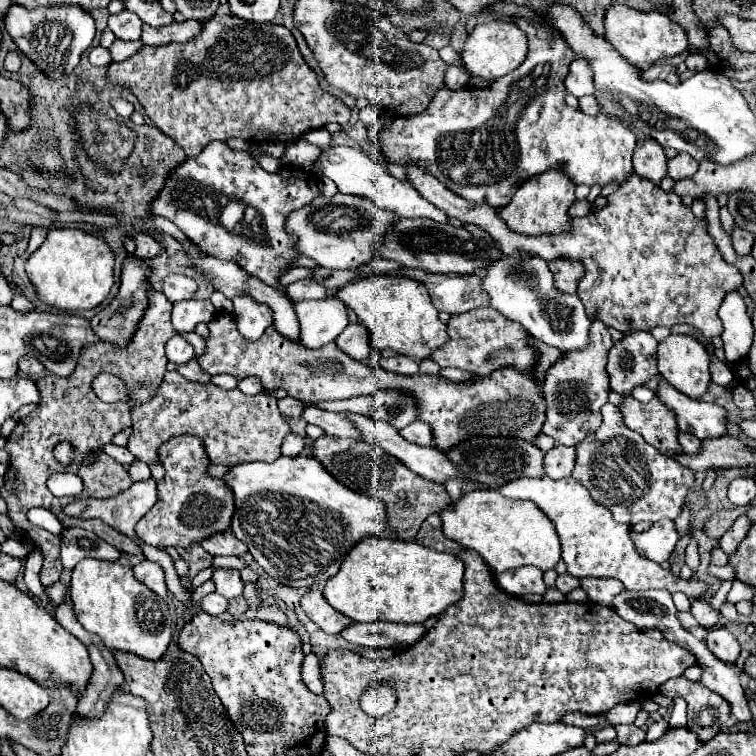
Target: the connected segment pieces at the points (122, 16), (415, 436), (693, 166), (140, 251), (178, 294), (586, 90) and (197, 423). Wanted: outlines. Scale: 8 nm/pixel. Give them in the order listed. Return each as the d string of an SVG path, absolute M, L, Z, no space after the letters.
M123 10L115 16L109 16L109 30L119 40L141 40L141 26L143 22L129 10Z
M417 420L415 424L409 424L407 428L399 430L399 434L401 434L405 440L413 442L413 444L419 444L419 446L435 446L431 426L425 424L425 422L421 422L421 420Z
M677 154L673 160L669 160L669 176L673 180L683 180L683 178L691 178L697 172L699 164L687 156L687 154Z
M137 234L135 244L137 244L137 250L133 256L139 262L151 262L161 254L161 246L149 234Z
M169 274L167 278L163 278L163 294L171 302L189 300L189 298L193 298L195 290L197 290L197 282L189 276Z
M583 60L571 62L569 74L565 78L565 88L569 94L573 94L577 98L591 94L595 90L595 86L591 84L591 70L587 68L587 64L583 64Z
M177 372L165 374L159 390L149 402L131 408L131 420L133 434L127 442L127 450L147 464L157 464L161 446L183 434L191 434L203 440L211 464L233 468L253 460L273 462L281 456L281 442L291 432L287 420L277 408L277 398L269 392L245 396L237 388L223 390L211 382L193 384Z

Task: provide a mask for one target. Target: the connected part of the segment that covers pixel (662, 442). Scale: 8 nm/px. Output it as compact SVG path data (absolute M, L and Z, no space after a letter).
M625 396L625 402L619 404L625 424L631 430L639 432L651 446L665 452L681 452L677 444L677 420L675 412L665 406L659 398L643 404L633 396Z

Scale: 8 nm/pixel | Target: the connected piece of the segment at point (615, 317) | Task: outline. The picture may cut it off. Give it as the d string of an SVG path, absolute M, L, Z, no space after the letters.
M405 164L407 170L407 180L409 184L431 204L435 204L439 210L443 210L449 218L457 218L467 224L477 224L483 228L491 238L495 238L501 244L501 250L505 254L511 254L513 250L527 250L531 254L541 256L543 260L551 262L559 256L571 258L571 260L581 260L585 266L585 276L579 280L577 286L577 296L581 298L587 316L589 318L601 318L603 324L613 326L619 332L631 332L631 330L651 330L653 326L675 326L675 324L689 324L703 332L707 340L713 340L715 336L723 334L723 324L717 316L717 310L721 306L721 300L725 292L737 290L743 284L743 276L735 266L729 266L721 256L719 250L715 248L715 242L711 236L707 236L705 220L697 220L687 208L679 196L673 192L661 190L655 182L637 176L631 172L631 176L625 178L625 184L617 188L609 196L609 204L601 210L595 210L583 218L573 218L573 228L571 232L565 232L563 236L519 236L503 224L499 218L497 210L487 208L487 204L471 204L463 200L461 196L455 196L449 188L445 188L435 176L419 168L417 164Z

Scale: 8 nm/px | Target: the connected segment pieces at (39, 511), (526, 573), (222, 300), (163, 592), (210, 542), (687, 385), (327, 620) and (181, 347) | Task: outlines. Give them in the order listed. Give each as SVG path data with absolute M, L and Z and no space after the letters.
M31 508L31 510L27 512L27 516L29 516L29 522L33 522L33 524L37 524L37 526L49 530L49 532L53 532L55 536L59 536L59 534L63 532L63 526L61 526L61 522L55 518L55 514L51 514L51 512L45 510L45 508Z
M521 566L513 570L505 570L495 576L501 590L513 596L523 594L545 594L547 586L543 582L543 572L535 566Z
M213 292L211 294L211 302L217 308L217 312L233 312L233 302L229 298L225 298L221 292Z
M143 560L143 562L139 562L139 564L133 566L133 574L147 588L151 588L153 592L157 592L161 598L165 598L169 594L167 592L167 586L165 586L165 572L163 572L163 568L157 562Z
M217 532L201 542L211 556L243 556L247 546L233 532Z
M671 334L657 350L659 374L689 398L701 398L711 380L707 348L689 334Z
M311 590L301 598L301 606L307 612L307 616L325 632L329 634L341 634L345 628L351 626L351 620L347 620L347 616L335 612L327 600L323 598L323 594L319 590Z
M175 334L175 336L165 344L165 356L167 356L167 360L173 362L173 364L185 364L185 362L189 362L189 360L195 356L195 352L193 352L191 344L185 342L183 336Z

